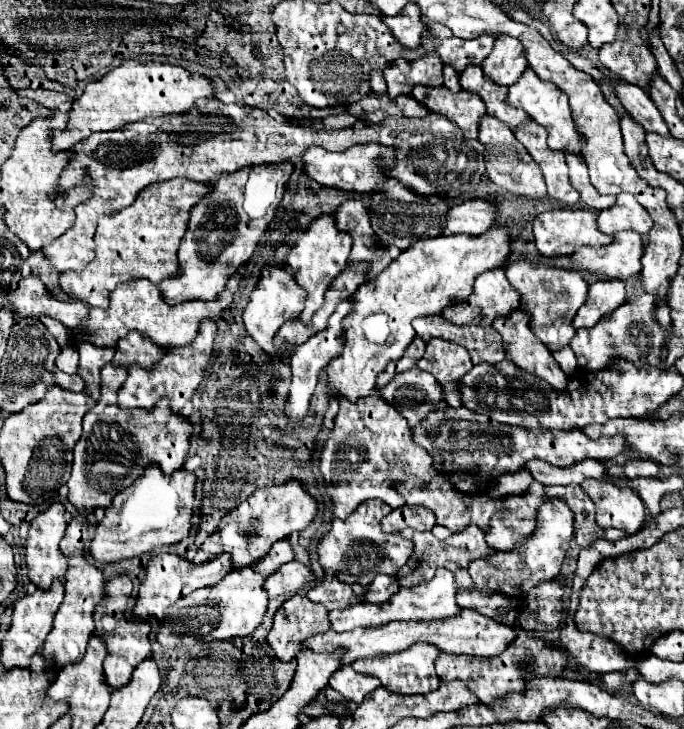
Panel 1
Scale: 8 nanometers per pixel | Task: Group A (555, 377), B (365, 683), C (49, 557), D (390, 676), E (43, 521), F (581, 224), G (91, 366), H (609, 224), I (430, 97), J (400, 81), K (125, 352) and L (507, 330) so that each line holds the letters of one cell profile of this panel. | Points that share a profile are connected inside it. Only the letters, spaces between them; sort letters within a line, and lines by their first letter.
A L
B
C E
D
F
G
H
I
J
K

